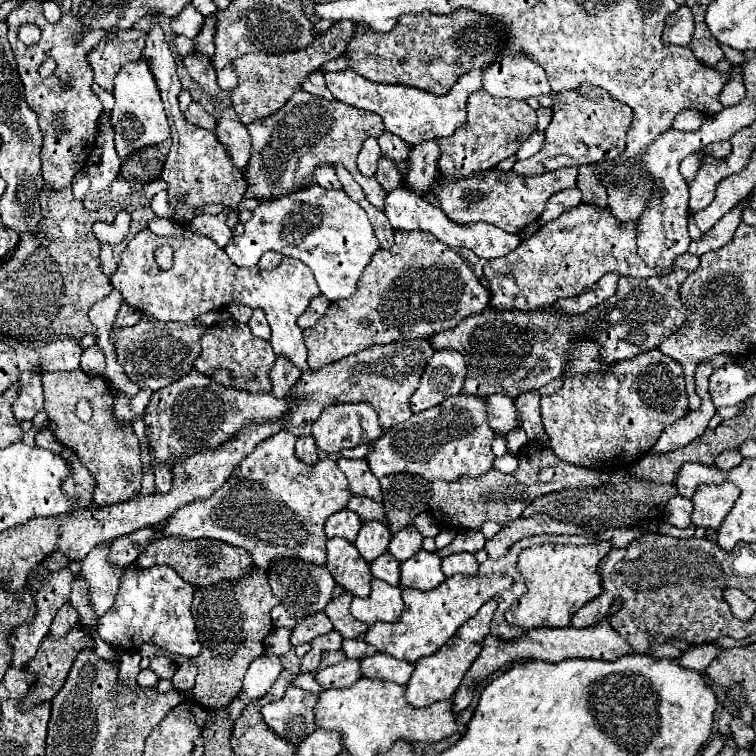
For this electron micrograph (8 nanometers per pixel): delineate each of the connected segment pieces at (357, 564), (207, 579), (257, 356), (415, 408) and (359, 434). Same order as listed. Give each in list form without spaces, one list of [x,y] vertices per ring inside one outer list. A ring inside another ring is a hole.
[[[330,538],[326,542],[326,550],[328,550],[326,568],[330,570],[336,584],[340,584],[358,598],[370,596],[370,580],[372,580],[370,564],[362,560],[356,546],[342,538]]]
[[[176,536],[170,538],[158,538],[154,544],[148,544],[140,554],[136,564],[140,568],[150,568],[158,564],[166,564],[178,572],[178,576],[192,586],[212,586],[222,580],[240,580],[246,574],[252,572],[254,562],[250,560],[250,554],[244,548],[222,544],[222,540],[180,540]]]
[[[224,320],[210,328],[206,328],[202,336],[202,354],[196,360],[194,368],[206,376],[212,376],[218,370],[228,370],[234,380],[236,390],[246,390],[250,394],[272,394],[270,384],[270,368],[276,360],[276,354],[268,340],[256,338],[250,332],[248,324],[240,324],[236,320]]]
[[[436,350],[432,360],[426,364],[420,386],[416,388],[410,404],[412,412],[418,414],[462,390],[466,376],[466,362],[454,350]]]
[[[332,404],[326,406],[320,418],[312,424],[312,436],[316,438],[316,446],[328,454],[340,452],[344,448],[356,448],[364,442],[374,442],[382,434],[382,426],[378,422],[378,414],[370,404]]]

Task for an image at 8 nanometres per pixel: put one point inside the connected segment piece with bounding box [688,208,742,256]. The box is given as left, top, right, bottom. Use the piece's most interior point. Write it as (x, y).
(722, 232)

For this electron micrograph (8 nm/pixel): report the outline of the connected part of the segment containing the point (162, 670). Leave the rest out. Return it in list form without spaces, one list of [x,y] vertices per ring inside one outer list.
[[[154,656],[150,668],[152,668],[160,678],[172,678],[172,674],[176,672],[176,664],[174,664],[170,658],[166,658],[166,656]]]

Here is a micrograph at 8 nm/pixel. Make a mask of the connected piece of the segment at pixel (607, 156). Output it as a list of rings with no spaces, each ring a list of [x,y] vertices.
[[[582,84],[576,90],[554,94],[552,112],[554,116],[546,128],[544,148],[534,158],[516,160],[512,168],[514,174],[536,176],[562,166],[598,164],[602,160],[612,160],[624,152],[626,130],[632,122],[632,110],[626,104],[612,100],[606,92],[602,92],[602,88],[590,88],[588,84]]]

